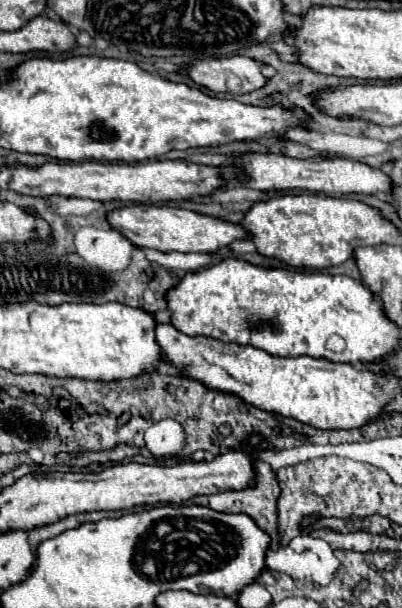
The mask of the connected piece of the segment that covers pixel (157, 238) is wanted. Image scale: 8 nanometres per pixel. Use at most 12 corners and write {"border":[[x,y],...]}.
{"border":[[168,205],[108,221],[138,247],[214,253],[250,239],[238,223]]}

